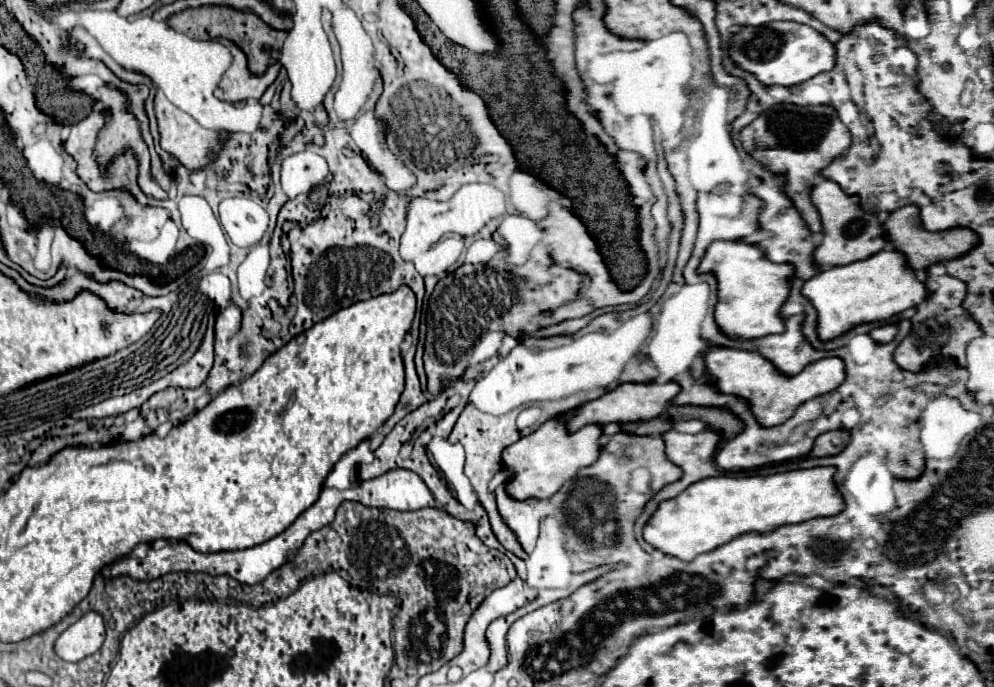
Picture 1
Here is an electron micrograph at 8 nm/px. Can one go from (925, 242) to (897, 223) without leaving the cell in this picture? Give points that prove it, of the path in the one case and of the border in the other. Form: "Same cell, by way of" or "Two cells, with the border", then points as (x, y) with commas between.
Same cell, by way of (907, 241)

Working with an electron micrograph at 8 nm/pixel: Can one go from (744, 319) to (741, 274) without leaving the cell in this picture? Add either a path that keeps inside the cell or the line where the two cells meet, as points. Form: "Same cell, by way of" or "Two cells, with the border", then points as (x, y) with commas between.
Same cell, by way of (746, 297)

